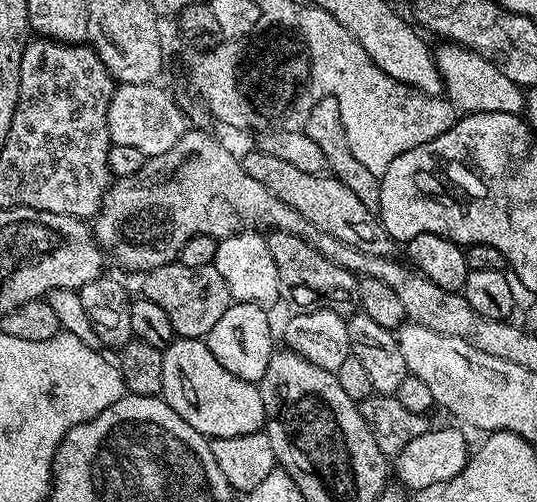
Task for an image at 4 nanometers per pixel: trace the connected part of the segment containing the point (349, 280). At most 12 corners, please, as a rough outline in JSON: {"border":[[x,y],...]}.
{"border":[[266,236],[295,309],[356,314],[359,279],[311,243]]}

